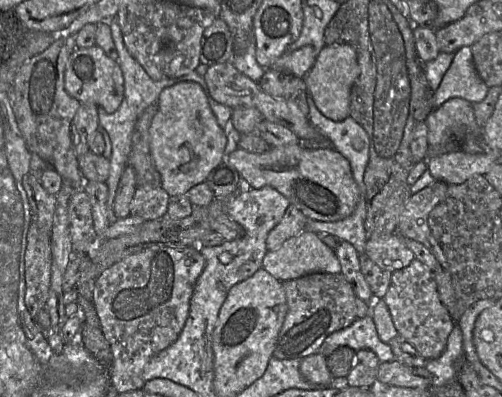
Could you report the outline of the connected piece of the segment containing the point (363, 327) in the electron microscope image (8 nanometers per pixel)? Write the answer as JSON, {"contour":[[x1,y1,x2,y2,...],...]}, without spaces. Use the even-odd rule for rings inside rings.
{"contour":[[370,314,364,318,357,318,347,328,331,333,326,337,319,352,324,356,329,356,340,346,349,346,355,351,369,349,378,356,380,362,396,360,389,344,379,338]]}

